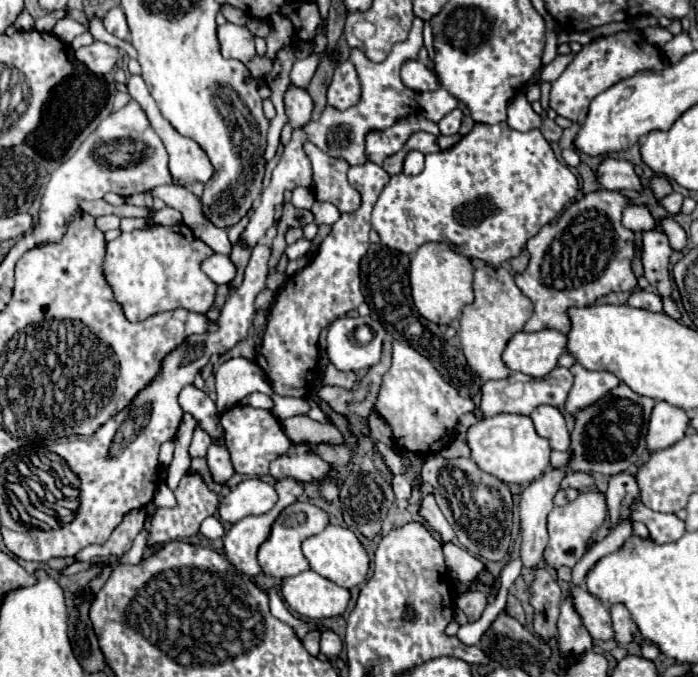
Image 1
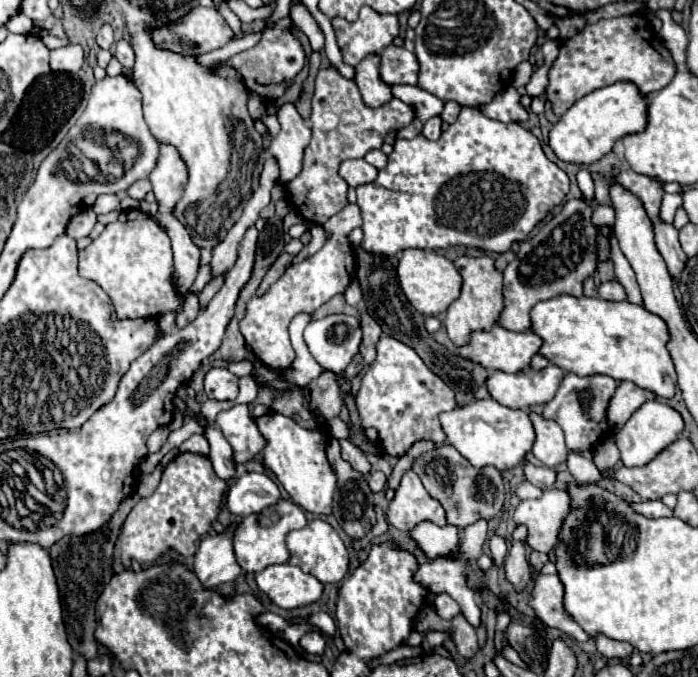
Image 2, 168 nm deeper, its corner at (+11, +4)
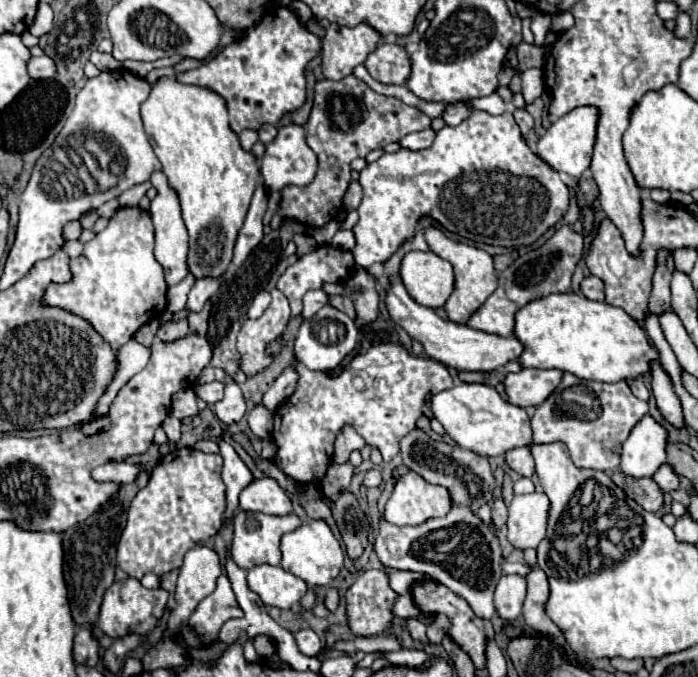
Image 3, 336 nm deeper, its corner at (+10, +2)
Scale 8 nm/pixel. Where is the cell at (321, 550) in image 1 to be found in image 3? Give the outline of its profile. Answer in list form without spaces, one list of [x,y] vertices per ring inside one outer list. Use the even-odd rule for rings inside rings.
[[[311,520],[281,538],[281,566],[305,580],[309,586],[329,586],[343,568],[343,550],[323,520]]]

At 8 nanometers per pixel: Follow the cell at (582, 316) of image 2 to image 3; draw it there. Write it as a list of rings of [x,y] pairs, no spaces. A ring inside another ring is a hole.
[[[549,294],[545,298],[533,300],[517,312],[515,318],[515,336],[525,346],[519,362],[523,368],[559,368],[571,372],[581,380],[597,382],[619,382],[639,378],[651,372],[651,362],[659,360],[659,352],[649,340],[647,332],[639,326],[635,318],[625,314],[625,310],[611,306],[607,302],[595,302],[583,294]]]

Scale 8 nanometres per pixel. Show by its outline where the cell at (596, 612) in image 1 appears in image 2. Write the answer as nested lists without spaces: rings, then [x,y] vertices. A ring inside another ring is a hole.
[[[556,574],[538,576],[534,580],[530,606],[536,616],[550,628],[556,628],[576,642],[588,642],[590,636],[564,610],[564,586]]]

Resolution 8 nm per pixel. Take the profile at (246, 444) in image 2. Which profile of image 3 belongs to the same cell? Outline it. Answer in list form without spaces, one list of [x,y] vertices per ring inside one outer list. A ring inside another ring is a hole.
[[[227,382],[225,386],[225,398],[219,400],[215,404],[215,416],[231,426],[231,424],[237,424],[245,414],[245,400],[243,400],[243,394],[239,390],[239,386],[235,382]]]

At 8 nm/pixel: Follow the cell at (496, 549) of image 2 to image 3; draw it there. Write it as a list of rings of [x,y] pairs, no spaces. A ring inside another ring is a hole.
[[[495,500],[495,504],[493,504],[493,526],[495,526],[495,530],[505,526],[505,522],[507,522],[507,508],[505,508],[503,500]]]

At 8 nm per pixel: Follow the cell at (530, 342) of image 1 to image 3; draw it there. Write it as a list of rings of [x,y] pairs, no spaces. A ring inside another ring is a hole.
[[[391,282],[391,288],[387,292],[387,308],[389,316],[409,332],[411,338],[419,340],[425,348],[425,354],[445,366],[451,366],[455,370],[471,370],[471,372],[491,372],[501,366],[505,366],[511,360],[519,360],[523,354],[523,344],[515,338],[503,338],[499,334],[489,334],[483,330],[475,330],[469,326],[457,326],[449,320],[439,318],[431,308],[425,308],[417,304],[405,290],[403,284]]]

